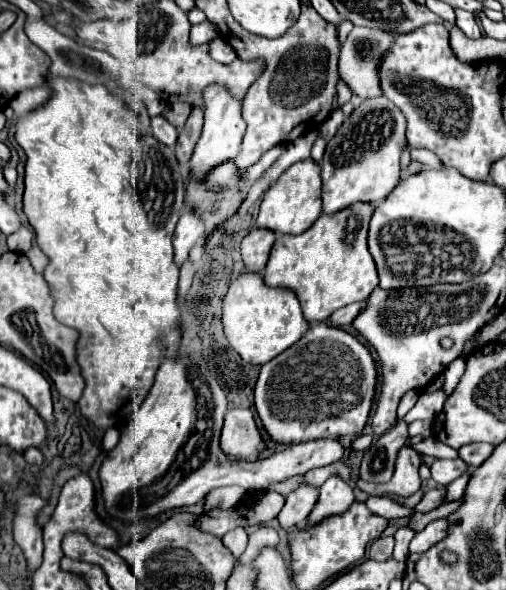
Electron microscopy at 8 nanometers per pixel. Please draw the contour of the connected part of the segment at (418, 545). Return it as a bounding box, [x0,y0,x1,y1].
[409,520,447,552]

